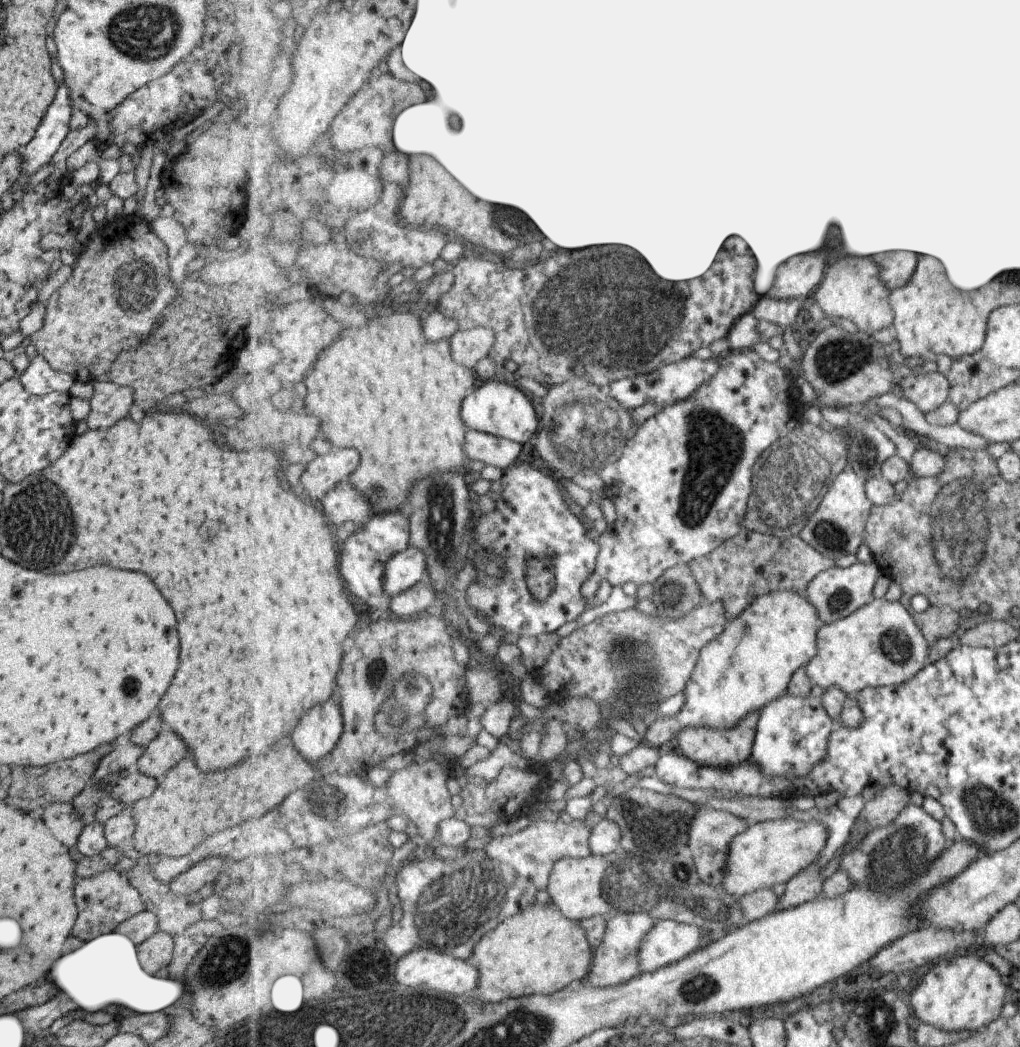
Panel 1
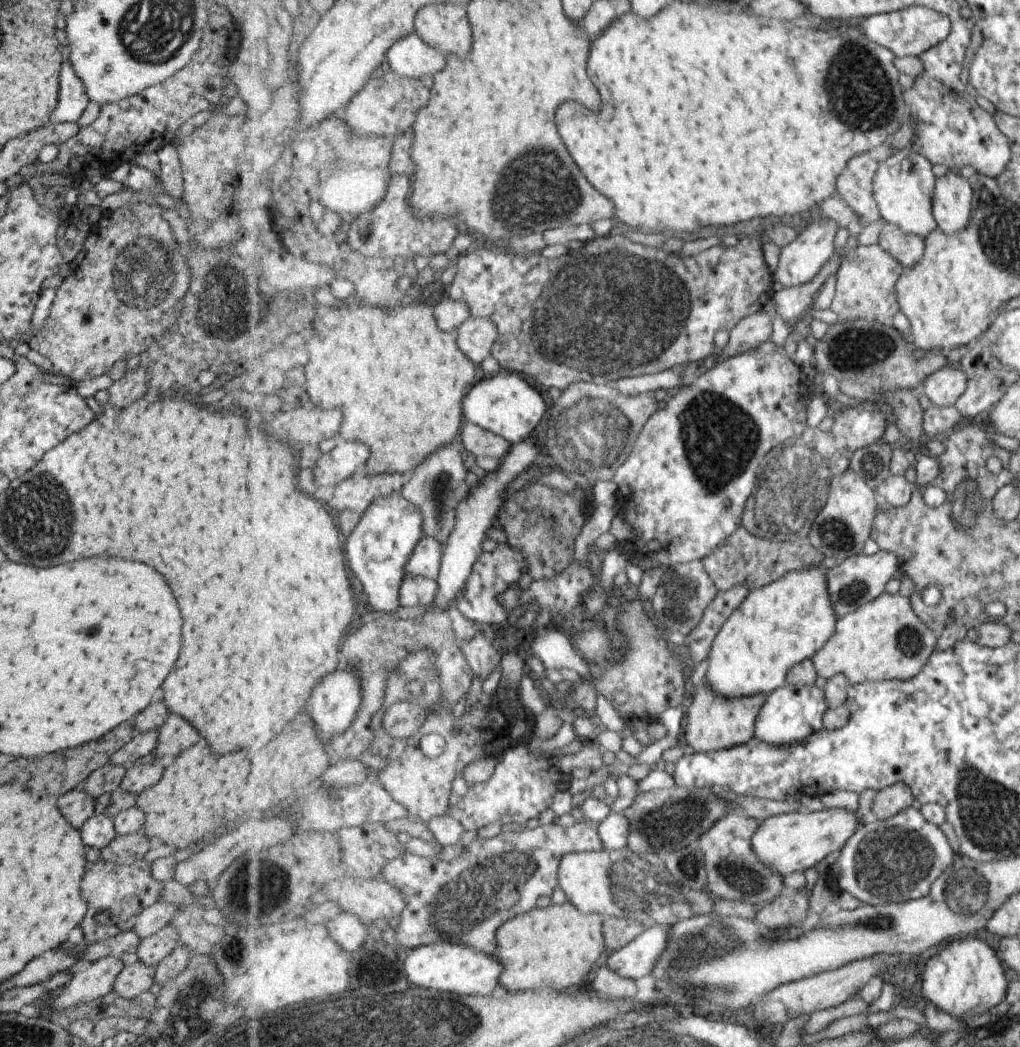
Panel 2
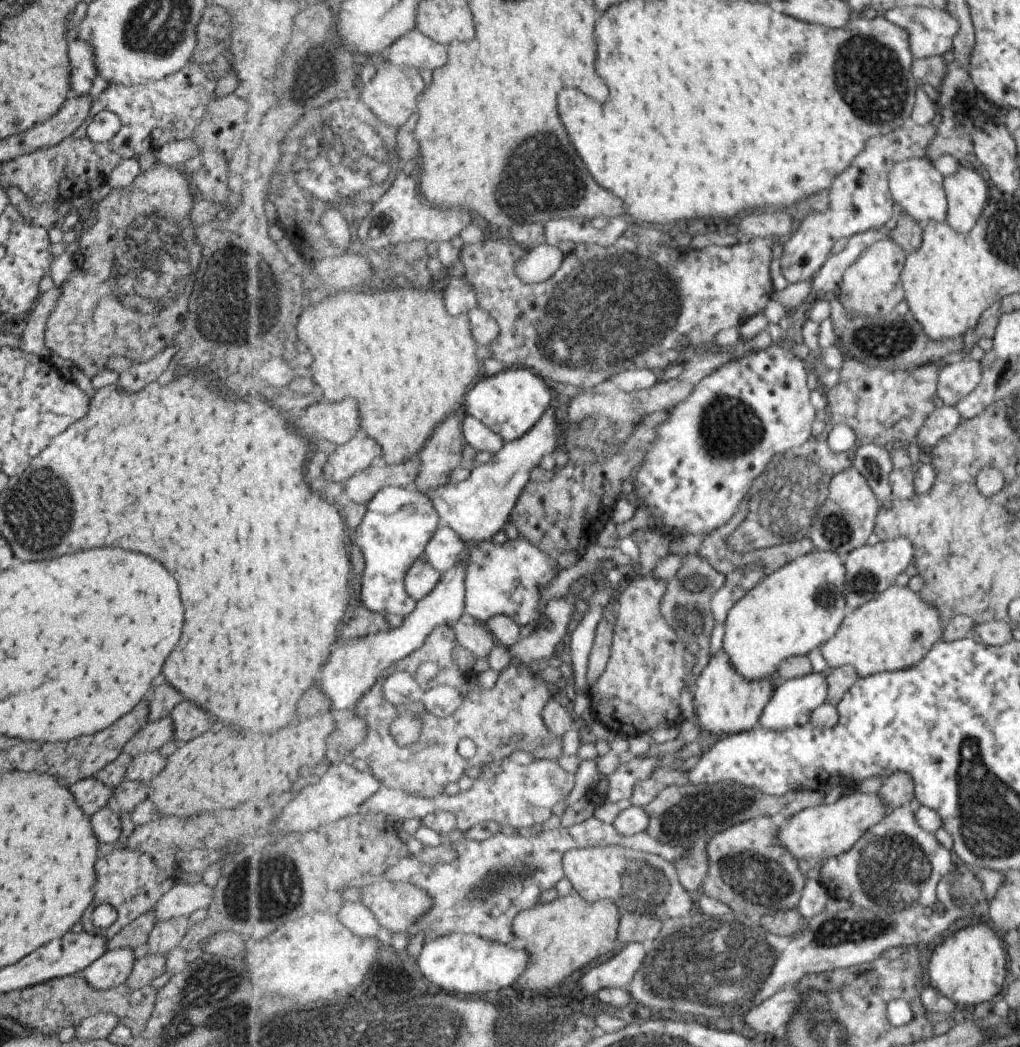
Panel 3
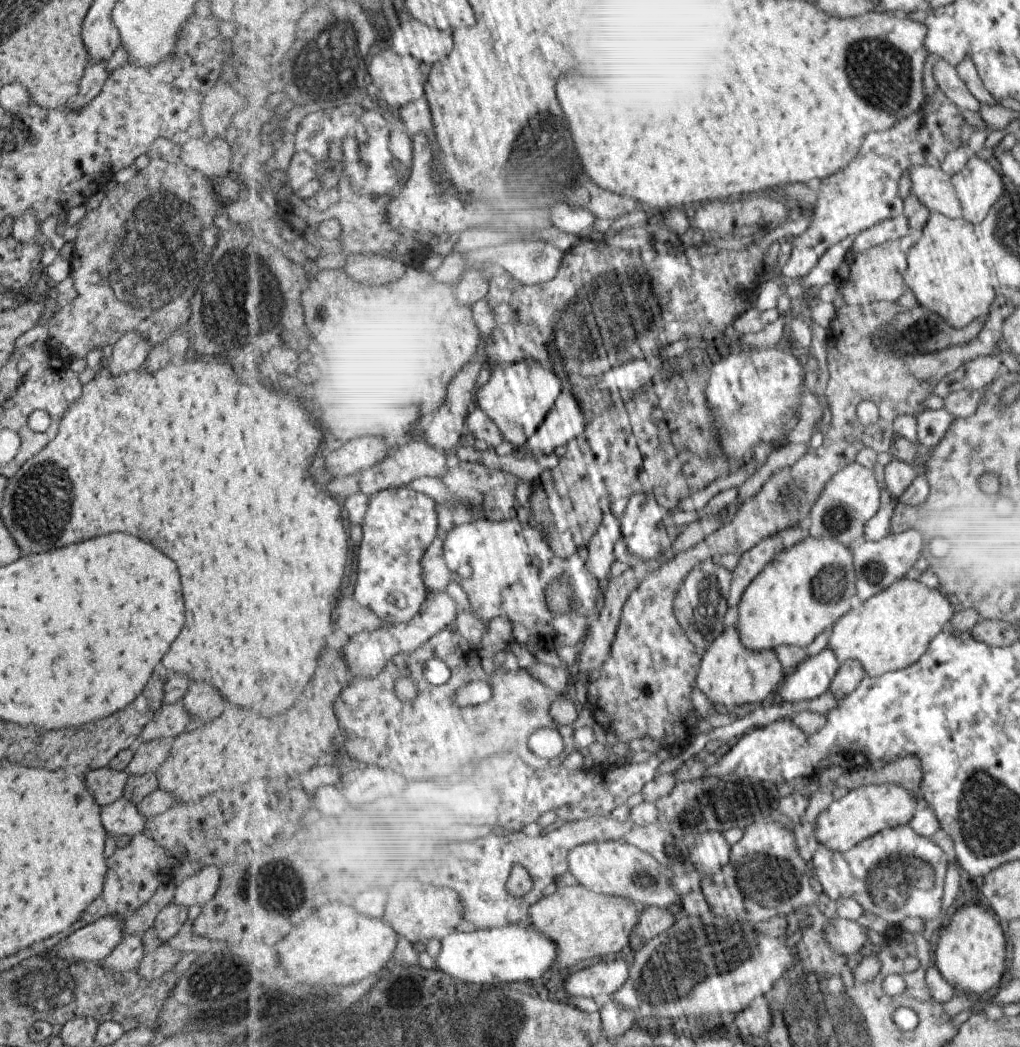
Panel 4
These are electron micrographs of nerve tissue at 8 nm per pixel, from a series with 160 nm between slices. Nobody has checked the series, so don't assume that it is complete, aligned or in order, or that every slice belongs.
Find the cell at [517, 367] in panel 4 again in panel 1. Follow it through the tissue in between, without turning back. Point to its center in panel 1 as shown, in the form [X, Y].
[497, 408]

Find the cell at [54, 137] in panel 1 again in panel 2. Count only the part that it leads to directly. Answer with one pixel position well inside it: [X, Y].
[72, 98]

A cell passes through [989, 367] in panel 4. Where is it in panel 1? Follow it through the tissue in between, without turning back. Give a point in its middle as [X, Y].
[929, 391]

